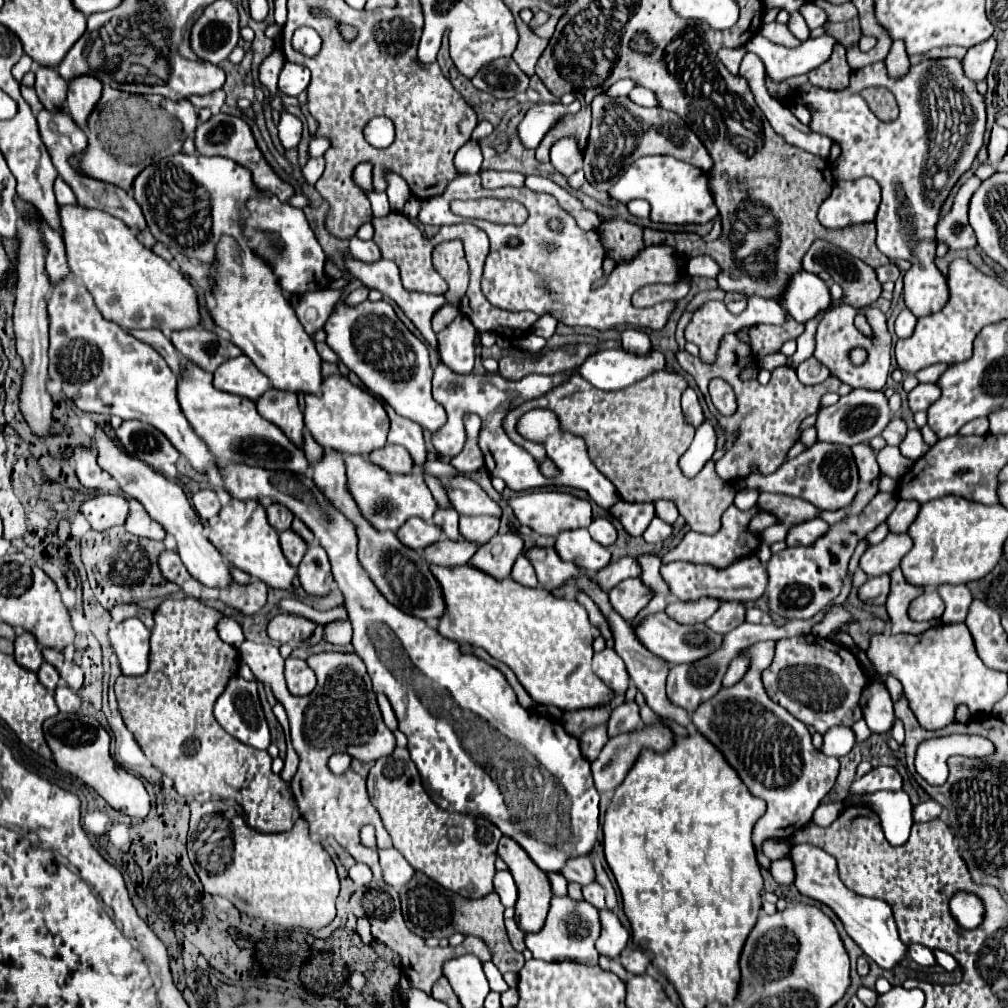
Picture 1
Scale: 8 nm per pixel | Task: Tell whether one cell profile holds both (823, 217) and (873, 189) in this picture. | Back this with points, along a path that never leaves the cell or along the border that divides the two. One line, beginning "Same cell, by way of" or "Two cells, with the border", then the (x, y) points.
Same cell, by way of (860, 208)

